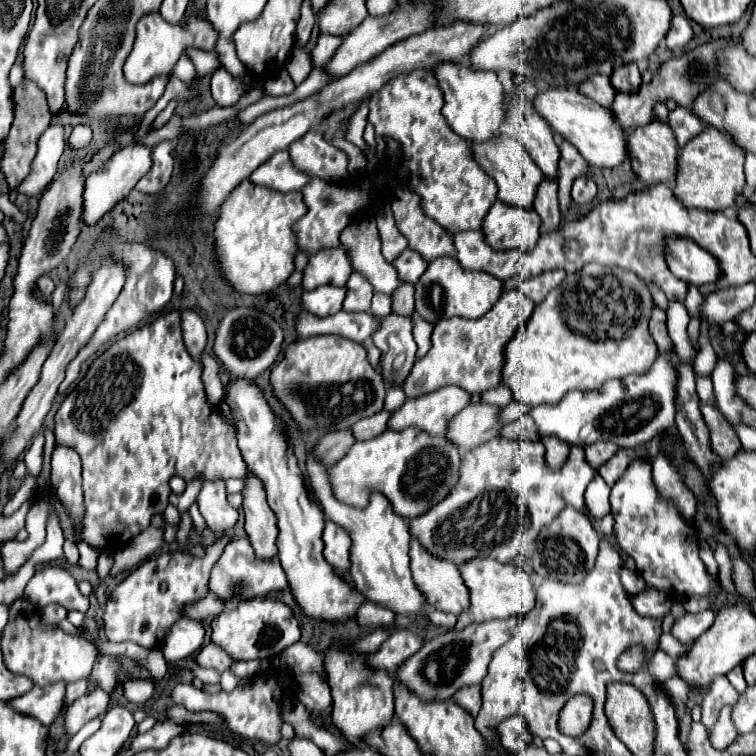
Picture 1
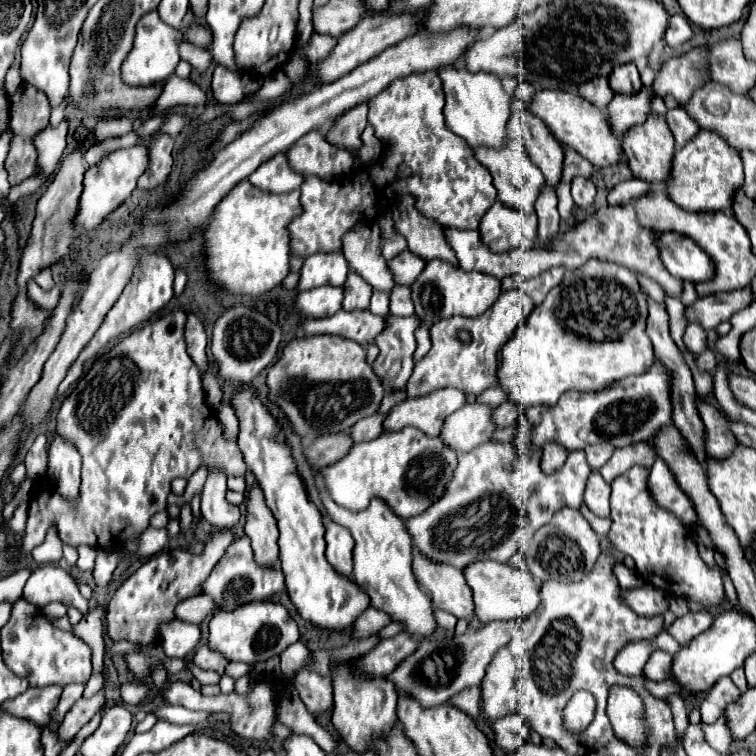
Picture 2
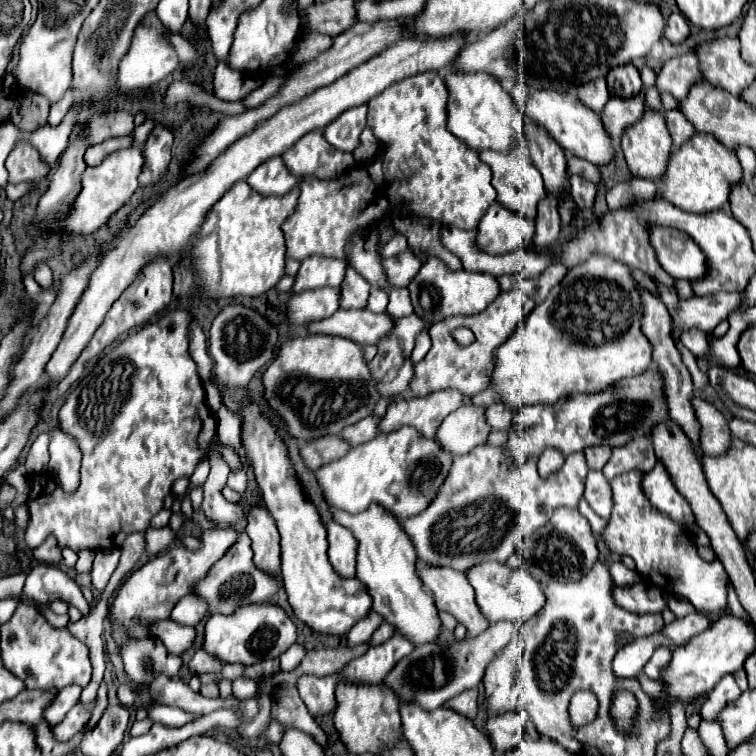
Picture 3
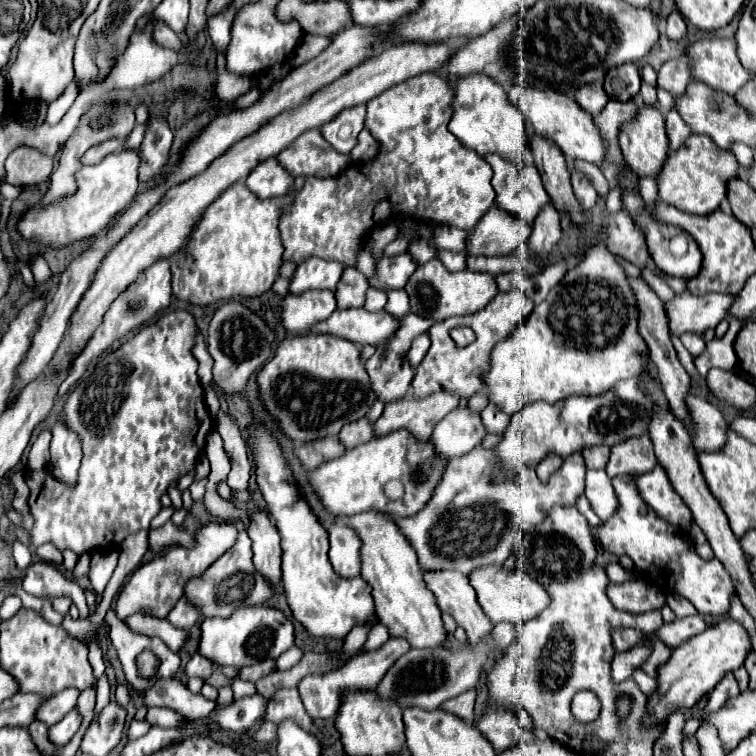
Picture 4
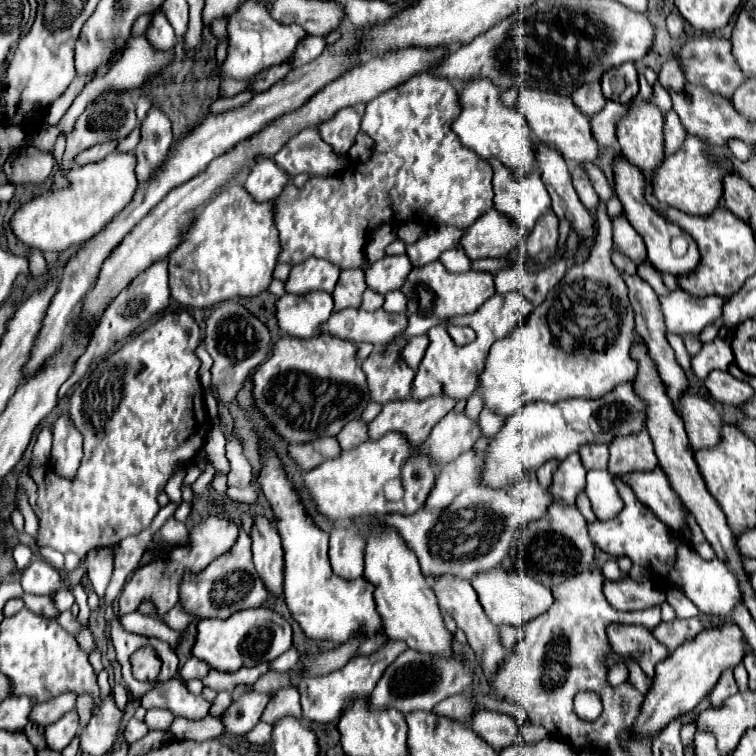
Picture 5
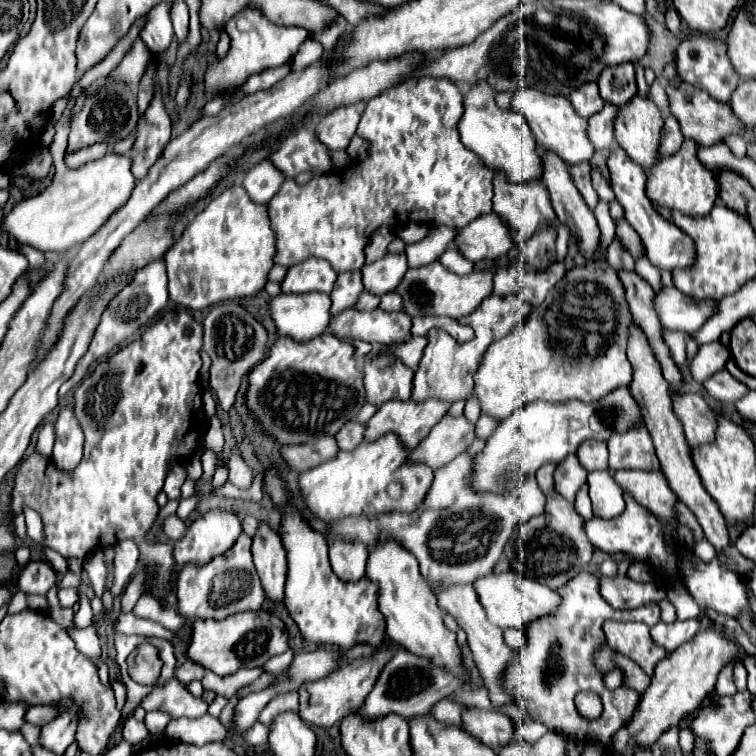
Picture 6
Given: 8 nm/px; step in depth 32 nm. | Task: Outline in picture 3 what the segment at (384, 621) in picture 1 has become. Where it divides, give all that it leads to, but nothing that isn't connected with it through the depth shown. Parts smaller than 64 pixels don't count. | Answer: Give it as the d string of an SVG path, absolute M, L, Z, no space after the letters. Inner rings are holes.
M370 612L364 620L360 620L348 634L346 634L346 646L360 646L364 642L368 642L368 638L372 636L372 632L382 624L384 620L376 614L376 612Z

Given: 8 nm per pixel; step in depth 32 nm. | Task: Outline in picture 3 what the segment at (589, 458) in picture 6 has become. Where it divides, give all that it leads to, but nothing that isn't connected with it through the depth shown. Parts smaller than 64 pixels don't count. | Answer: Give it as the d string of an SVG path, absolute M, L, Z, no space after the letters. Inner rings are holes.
M604 444L592 446L592 448L584 448L584 456L586 456L588 468L590 470L602 470L604 464L608 462L608 458L610 458L610 452L612 452L612 448L608 448Z

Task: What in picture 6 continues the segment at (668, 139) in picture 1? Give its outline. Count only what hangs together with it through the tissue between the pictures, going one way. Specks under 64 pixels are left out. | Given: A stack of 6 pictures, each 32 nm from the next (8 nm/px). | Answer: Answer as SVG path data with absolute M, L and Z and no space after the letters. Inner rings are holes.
M634 96L634 100L620 106L614 136L636 164L644 168L656 164L660 158L656 154L660 144L660 130L662 114L650 96Z

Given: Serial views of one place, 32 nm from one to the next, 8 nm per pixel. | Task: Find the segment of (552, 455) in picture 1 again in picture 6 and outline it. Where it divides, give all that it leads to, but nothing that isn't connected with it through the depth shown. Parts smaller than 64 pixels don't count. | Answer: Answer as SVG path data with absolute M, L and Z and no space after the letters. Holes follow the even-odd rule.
M544 464L536 470L538 486L546 496L546 508L544 508L542 516L532 518L528 524L520 526L516 554L510 560L510 564L512 564L512 570L516 570L532 580L548 584L550 588L560 588L568 580L572 580L576 574L586 570L594 548L584 534L584 520L580 518L580 514L574 510L574 506L568 500L564 500L552 488L554 468L556 468L556 464Z

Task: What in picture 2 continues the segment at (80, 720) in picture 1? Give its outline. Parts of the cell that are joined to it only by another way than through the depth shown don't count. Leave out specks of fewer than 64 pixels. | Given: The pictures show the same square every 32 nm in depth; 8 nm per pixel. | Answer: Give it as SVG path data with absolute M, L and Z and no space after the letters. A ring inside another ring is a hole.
M98 692L94 698L90 698L90 700L84 700L84 698L80 698L70 710L68 710L68 714L64 716L64 720L62 720L62 724L60 724L60 728L58 728L58 738L60 740L72 740L76 734L78 734L78 730L86 724L86 722L90 722L90 718L102 708L102 704L104 704L104 694L102 692Z

